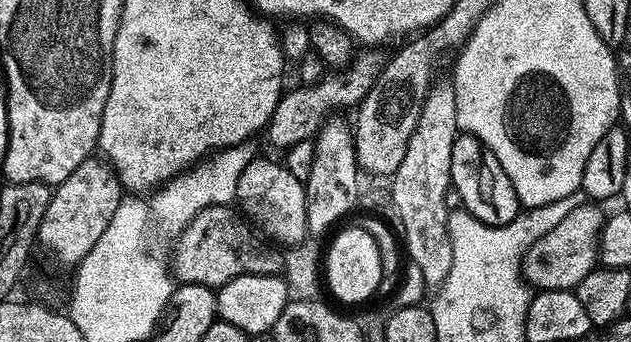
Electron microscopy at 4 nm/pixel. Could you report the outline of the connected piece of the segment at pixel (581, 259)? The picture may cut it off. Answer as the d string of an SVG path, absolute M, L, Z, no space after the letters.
M585 201L582 206L573 209L565 221L553 225L545 237L536 241L523 254L523 277L532 288L539 291L574 291L599 263L599 241L605 211L594 202Z

